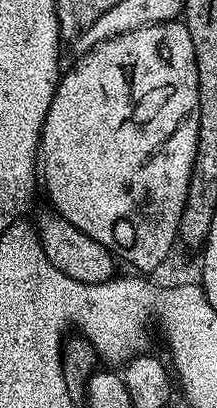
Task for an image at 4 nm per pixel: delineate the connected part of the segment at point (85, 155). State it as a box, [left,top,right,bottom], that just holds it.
[39,21,199,273]

